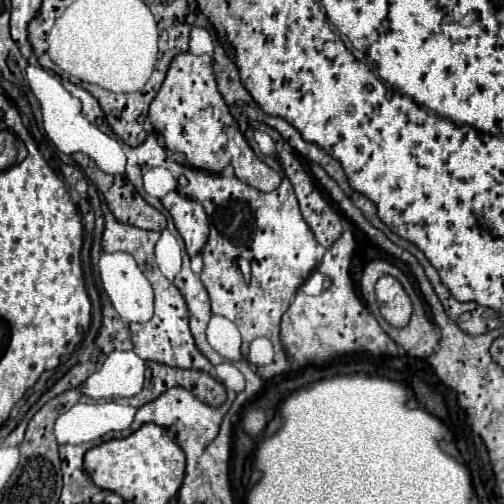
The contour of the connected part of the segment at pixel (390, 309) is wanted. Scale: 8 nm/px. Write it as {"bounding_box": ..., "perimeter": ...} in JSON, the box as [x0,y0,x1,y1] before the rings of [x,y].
{"bounding_box":[376,276,412,328],"perimeter":[[[382,276],[376,282],[376,298],[378,298],[380,314],[388,324],[396,328],[408,324],[412,316],[412,302],[396,278]]]}

